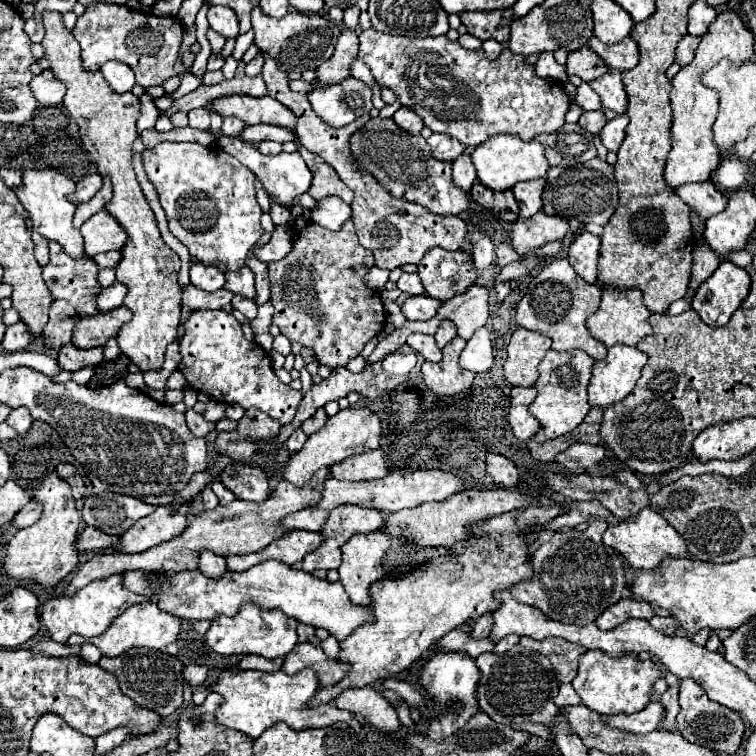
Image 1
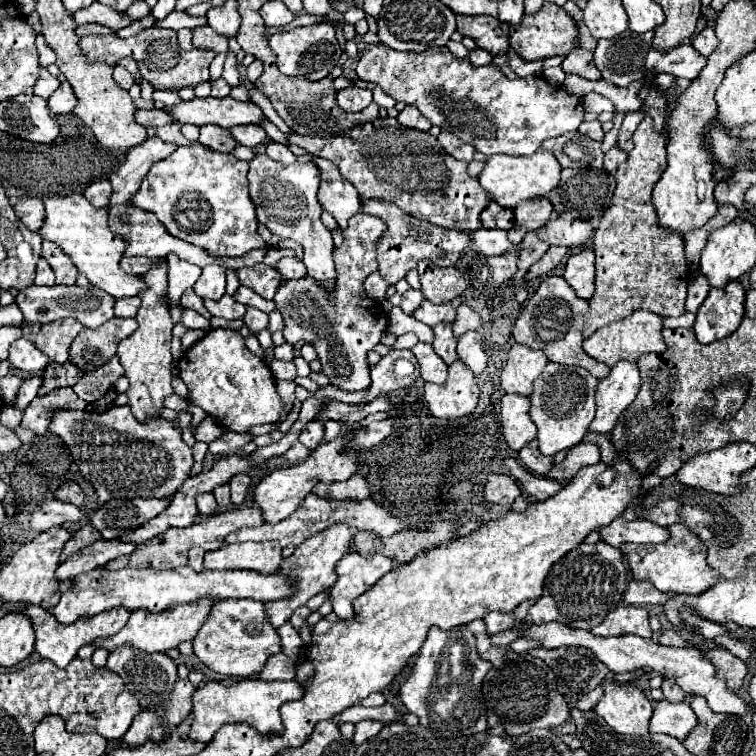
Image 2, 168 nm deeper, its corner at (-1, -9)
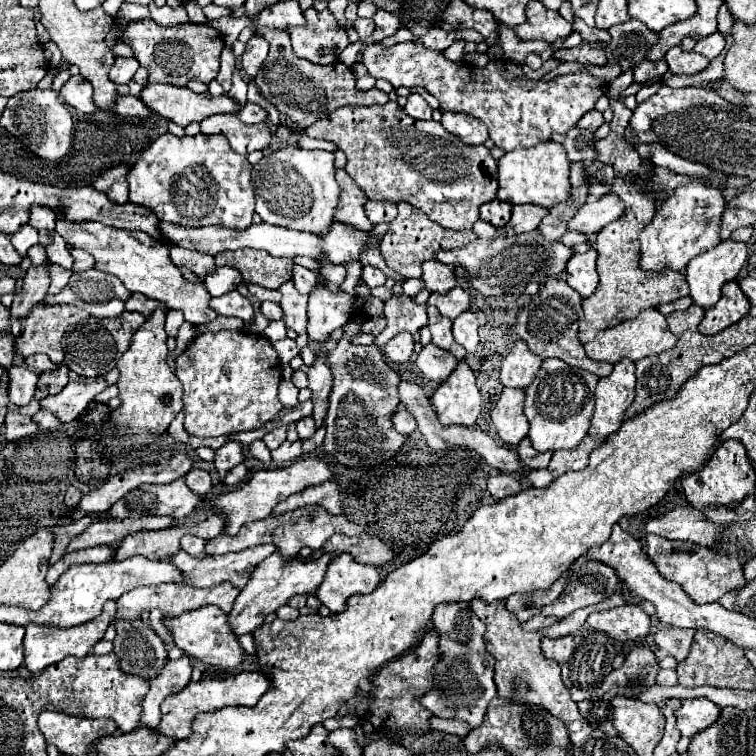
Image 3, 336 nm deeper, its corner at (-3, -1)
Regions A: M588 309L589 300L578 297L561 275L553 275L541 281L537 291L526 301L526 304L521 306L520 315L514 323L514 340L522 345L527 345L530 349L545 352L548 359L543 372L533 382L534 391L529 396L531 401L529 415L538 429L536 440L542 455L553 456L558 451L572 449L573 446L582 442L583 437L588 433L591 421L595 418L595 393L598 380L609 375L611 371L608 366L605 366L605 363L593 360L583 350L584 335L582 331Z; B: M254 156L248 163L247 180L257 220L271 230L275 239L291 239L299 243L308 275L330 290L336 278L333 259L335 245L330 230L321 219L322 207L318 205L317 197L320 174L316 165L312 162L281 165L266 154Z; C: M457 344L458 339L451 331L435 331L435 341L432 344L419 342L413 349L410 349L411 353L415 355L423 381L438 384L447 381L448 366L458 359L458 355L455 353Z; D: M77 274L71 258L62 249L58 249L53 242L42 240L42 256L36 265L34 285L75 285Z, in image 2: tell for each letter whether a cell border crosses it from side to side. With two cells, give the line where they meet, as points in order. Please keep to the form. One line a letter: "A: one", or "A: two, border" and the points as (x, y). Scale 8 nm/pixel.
A: two, border (548, 362), (584, 367), (597, 380)
B: one
C: two, border (432, 344), (432, 349), (448, 365)
D: two, border (41, 256), (53, 271), (56, 283)

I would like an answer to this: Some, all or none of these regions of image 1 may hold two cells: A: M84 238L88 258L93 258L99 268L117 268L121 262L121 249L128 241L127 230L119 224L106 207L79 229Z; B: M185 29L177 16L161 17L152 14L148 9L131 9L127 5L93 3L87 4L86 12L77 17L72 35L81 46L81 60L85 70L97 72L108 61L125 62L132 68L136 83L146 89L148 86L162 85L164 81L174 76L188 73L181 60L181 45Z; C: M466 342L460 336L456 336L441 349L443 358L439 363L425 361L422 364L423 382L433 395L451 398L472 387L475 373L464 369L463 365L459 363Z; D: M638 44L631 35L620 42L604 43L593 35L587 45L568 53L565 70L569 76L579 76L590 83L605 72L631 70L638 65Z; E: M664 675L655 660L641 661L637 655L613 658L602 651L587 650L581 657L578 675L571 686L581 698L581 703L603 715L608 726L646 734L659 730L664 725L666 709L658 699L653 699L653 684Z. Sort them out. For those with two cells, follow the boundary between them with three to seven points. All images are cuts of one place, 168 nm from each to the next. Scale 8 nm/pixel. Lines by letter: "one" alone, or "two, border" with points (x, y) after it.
A: two, border (120, 250), (104, 251), (92, 257)
B: one
C: one
D: two, border (588, 44), (599, 57), (609, 70)
E: two, border (653, 699), (632, 714), (616, 713), (603, 715)

